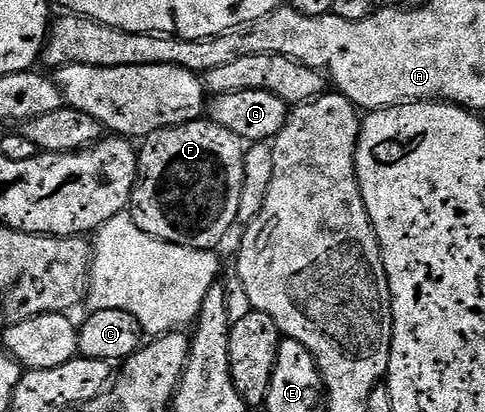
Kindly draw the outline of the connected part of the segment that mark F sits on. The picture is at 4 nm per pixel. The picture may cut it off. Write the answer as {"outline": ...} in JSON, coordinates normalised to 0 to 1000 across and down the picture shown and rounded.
{"outline":[[[414,289],[410,294],[386,294],[359,308],[342,308],[334,318],[318,318],[318,328],[295,335],[293,350],[285,362],[280,386],[280,442],[272,456],[272,485],[268,490],[268,524],[272,539],[293,558],[301,570],[324,575],[326,583],[340,590],[359,590],[375,600],[400,600],[402,604],[443,607],[445,592],[460,580],[470,566],[476,546],[489,544],[487,524],[491,522],[491,473],[499,468],[499,434],[503,432],[503,364],[507,347],[482,318],[466,318],[449,299],[435,289]]]}

